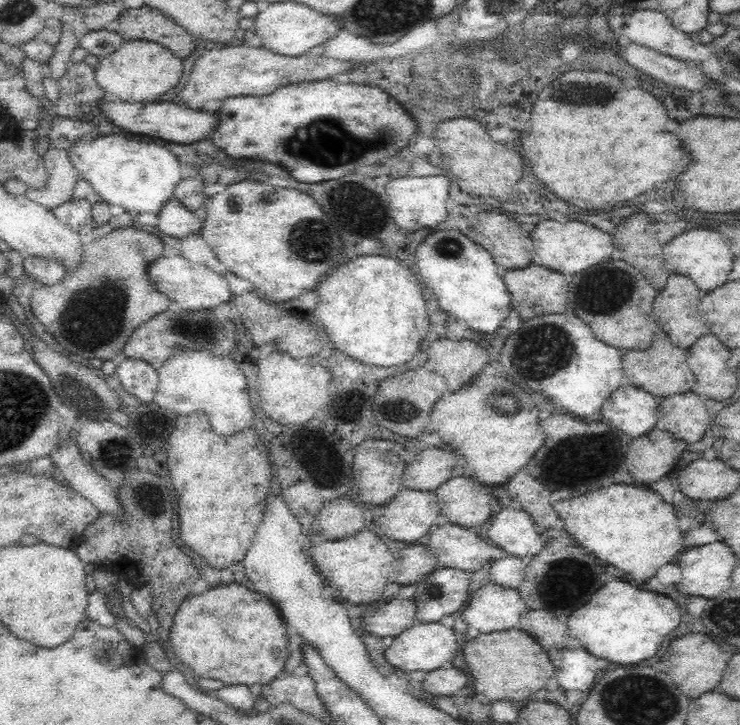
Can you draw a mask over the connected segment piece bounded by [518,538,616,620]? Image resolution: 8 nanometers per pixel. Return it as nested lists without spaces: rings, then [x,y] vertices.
[[[557,539],[545,542],[542,550],[525,563],[522,584],[518,586],[520,596],[527,602],[529,609],[544,609],[563,620],[572,614],[576,608],[584,606],[594,592],[616,576],[608,574],[600,560],[586,552],[580,546],[564,546]]]

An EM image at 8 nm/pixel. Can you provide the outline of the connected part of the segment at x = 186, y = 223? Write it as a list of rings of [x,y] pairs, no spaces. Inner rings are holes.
[[[174,196],[164,204],[164,208],[157,215],[157,227],[168,236],[181,239],[183,236],[201,232],[202,214],[184,208]]]

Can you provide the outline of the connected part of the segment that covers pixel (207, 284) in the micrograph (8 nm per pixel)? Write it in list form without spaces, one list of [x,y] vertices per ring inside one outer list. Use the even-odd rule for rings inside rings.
[[[179,255],[160,257],[153,260],[148,267],[149,279],[154,286],[170,300],[178,302],[182,308],[206,310],[217,304],[230,303],[232,291],[226,277],[212,271],[202,263],[194,263]]]

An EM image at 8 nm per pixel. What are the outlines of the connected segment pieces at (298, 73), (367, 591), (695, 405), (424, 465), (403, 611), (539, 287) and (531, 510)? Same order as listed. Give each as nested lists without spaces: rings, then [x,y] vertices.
[[[232,44],[220,45],[208,50],[195,60],[193,69],[187,75],[188,82],[177,94],[177,100],[194,110],[202,108],[208,100],[224,100],[233,96],[264,96],[286,84],[302,81],[328,79],[332,74],[346,72],[350,64],[362,60],[336,60],[325,56],[282,56],[262,47]]]
[[[366,529],[358,532],[356,536],[348,536],[348,538],[334,540],[334,542],[324,542],[320,546],[312,544],[309,550],[318,573],[326,576],[323,578],[325,582],[334,584],[333,588],[337,596],[347,604],[374,604],[386,588],[390,571],[394,570],[393,554],[390,554],[390,550],[382,544],[378,536],[374,536]]]
[[[682,392],[661,398],[659,429],[671,432],[687,444],[700,441],[711,426],[709,402],[698,394]]]
[[[426,448],[405,467],[402,487],[412,490],[435,491],[446,480],[452,478],[454,454],[442,448]]]
[[[396,597],[376,607],[373,615],[362,616],[361,631],[377,637],[398,636],[414,624],[416,605],[413,599]]]
[[[530,264],[524,268],[501,270],[501,275],[511,296],[511,310],[516,310],[521,320],[528,320],[542,314],[562,314],[568,306],[565,275],[549,268]]]
[[[528,472],[514,474],[503,485],[513,500],[518,500],[522,510],[528,512],[536,528],[541,532],[547,529],[562,528],[558,526],[559,514],[550,502],[550,490],[538,480],[534,480]]]

